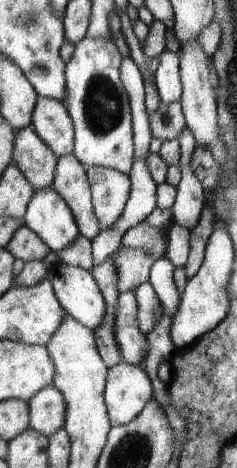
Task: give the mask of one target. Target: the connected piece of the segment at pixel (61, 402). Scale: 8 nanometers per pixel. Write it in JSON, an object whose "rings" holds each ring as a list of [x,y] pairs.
{"rings":[[[52,386],[42,389],[28,402],[29,428],[38,431],[46,438],[64,428],[66,420],[66,401],[62,393]]]}

